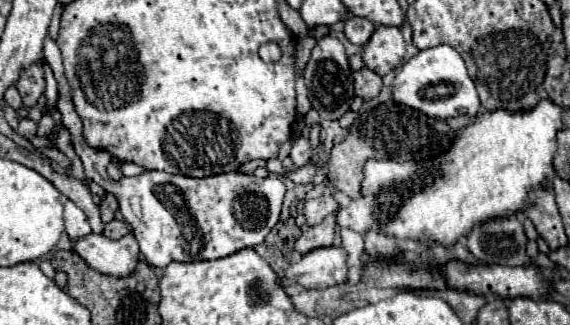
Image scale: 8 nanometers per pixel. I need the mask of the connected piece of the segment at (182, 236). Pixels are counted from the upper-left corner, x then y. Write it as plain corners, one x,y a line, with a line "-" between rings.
51,37
43,43
45,61
51,65
57,79
59,97
57,109
65,129
71,133
71,143
77,157
83,161
85,173
107,193
113,193
119,201
119,211
125,223
131,227
139,249
149,265
165,269
173,261
211,261
229,257
241,249
257,247
265,241
269,231
275,227
281,215
281,203
285,195
285,185
279,177
269,175
257,179
247,173
221,173
213,177
183,177
163,171
145,171
137,177
123,177
121,181
111,181
107,177
109,153
89,147
83,139
83,125
75,113
71,101
71,89
63,75
61,51

